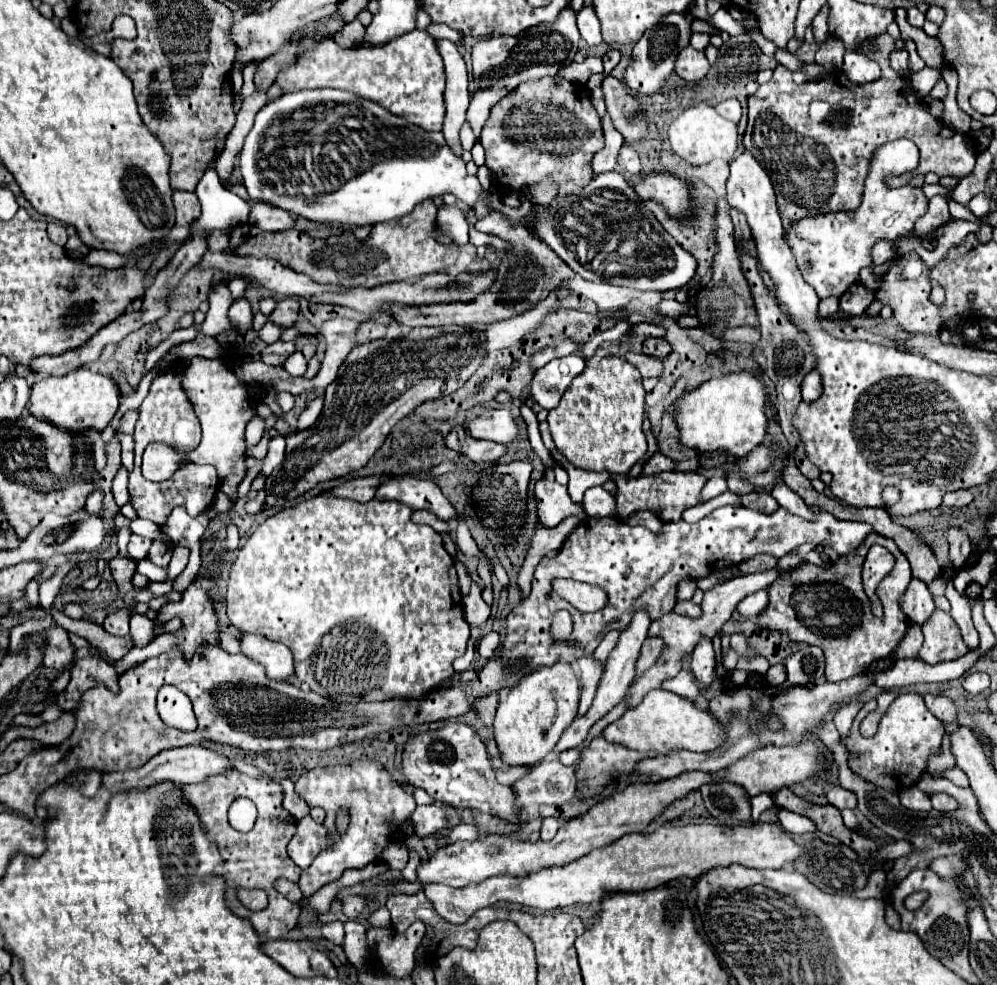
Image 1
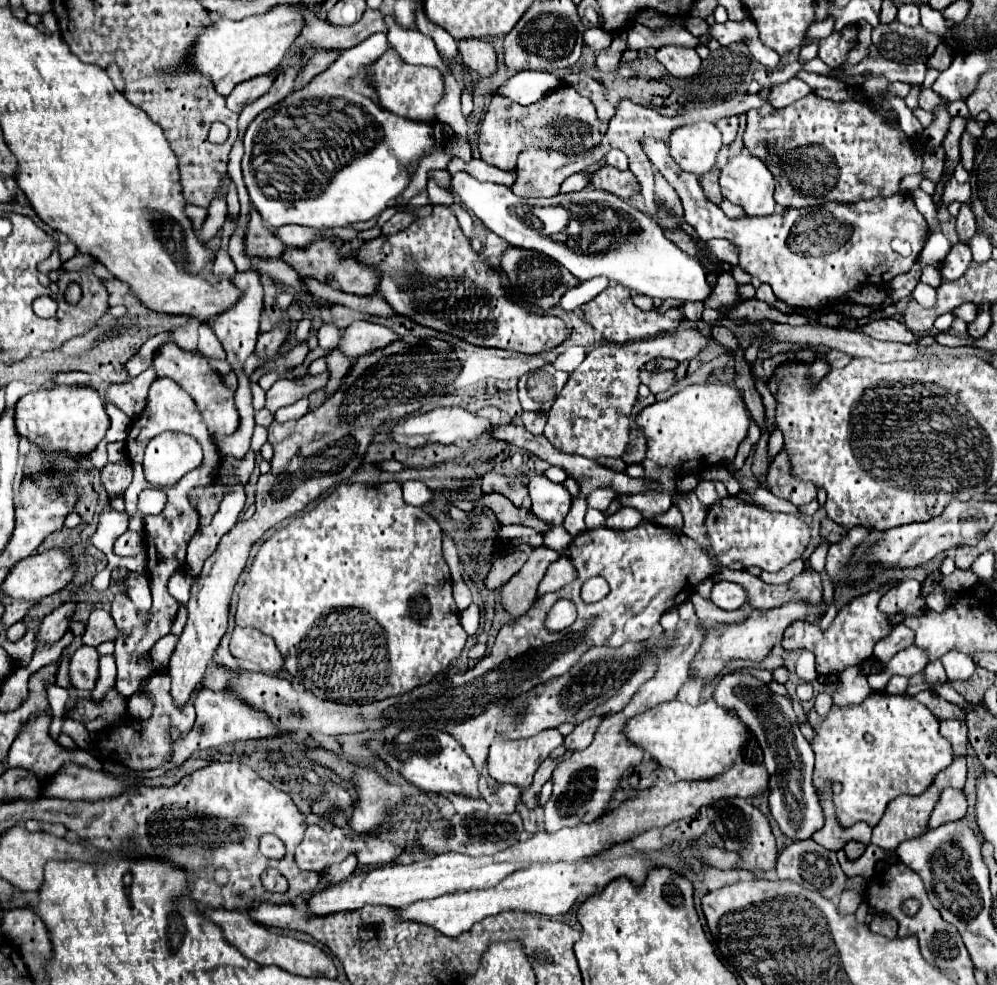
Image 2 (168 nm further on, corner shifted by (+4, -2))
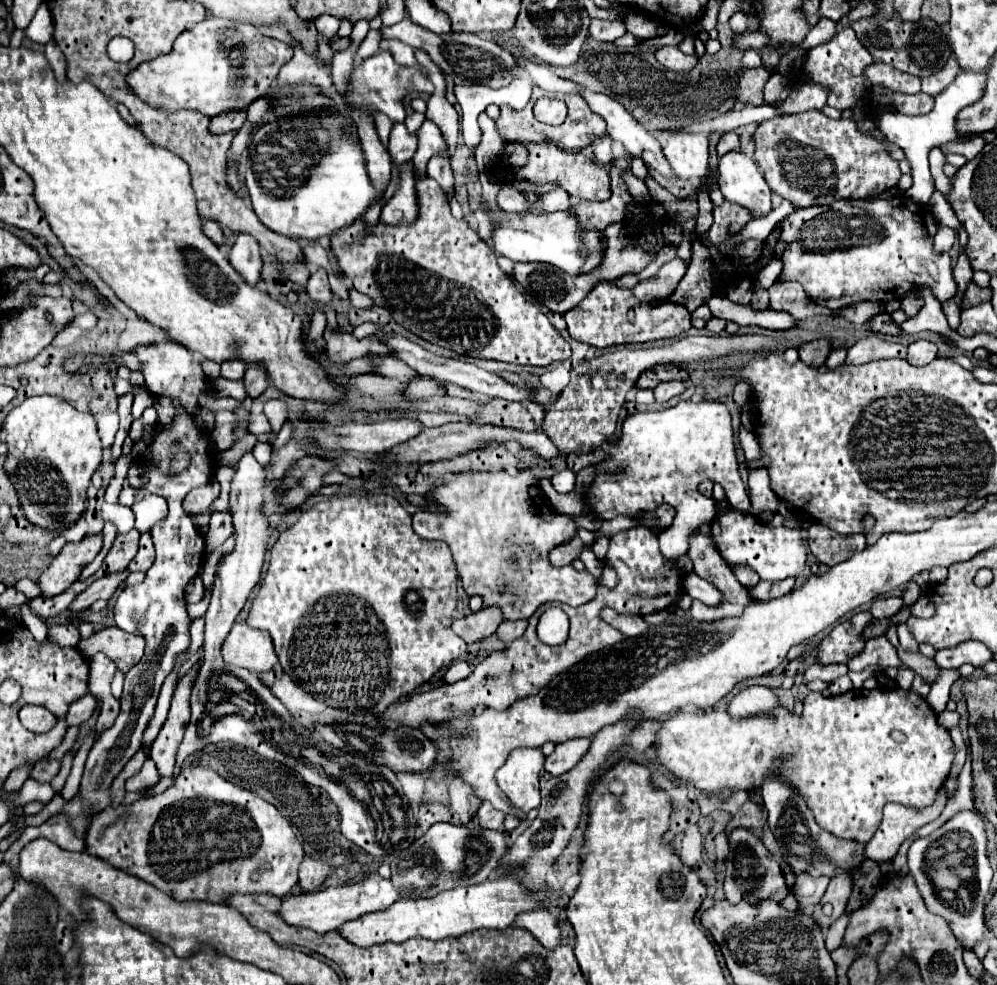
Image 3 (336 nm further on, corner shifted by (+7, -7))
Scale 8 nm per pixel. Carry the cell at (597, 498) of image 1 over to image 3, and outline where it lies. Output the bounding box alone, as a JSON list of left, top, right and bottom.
[586,401,750,561]

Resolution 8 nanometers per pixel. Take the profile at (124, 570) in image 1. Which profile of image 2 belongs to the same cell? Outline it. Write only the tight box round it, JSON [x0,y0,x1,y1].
[82,608,119,646]

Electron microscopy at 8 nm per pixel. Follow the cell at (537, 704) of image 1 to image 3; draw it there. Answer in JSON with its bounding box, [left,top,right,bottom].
[498,749,544,813]

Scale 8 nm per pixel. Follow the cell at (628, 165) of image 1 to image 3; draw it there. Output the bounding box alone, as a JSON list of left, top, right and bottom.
[592,137,612,165]

